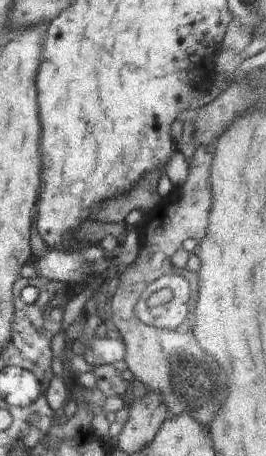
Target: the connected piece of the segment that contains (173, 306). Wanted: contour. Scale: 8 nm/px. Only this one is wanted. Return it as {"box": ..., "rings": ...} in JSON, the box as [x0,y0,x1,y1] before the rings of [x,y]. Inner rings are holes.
{"box":[135,275,189,329],"rings":[[[162,275],[156,281],[149,284],[135,304],[138,317],[151,327],[175,329],[184,322],[189,309],[189,284],[182,275]],[[170,288],[172,299],[156,308],[149,308],[147,298],[160,290]]]}

